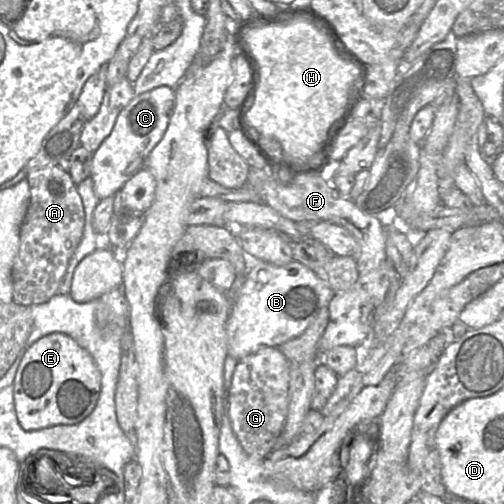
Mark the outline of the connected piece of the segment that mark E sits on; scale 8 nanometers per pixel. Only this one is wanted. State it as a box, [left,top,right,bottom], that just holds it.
[14,332,101,431]

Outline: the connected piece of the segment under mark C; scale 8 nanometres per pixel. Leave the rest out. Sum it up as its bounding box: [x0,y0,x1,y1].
[90,86,175,201]

